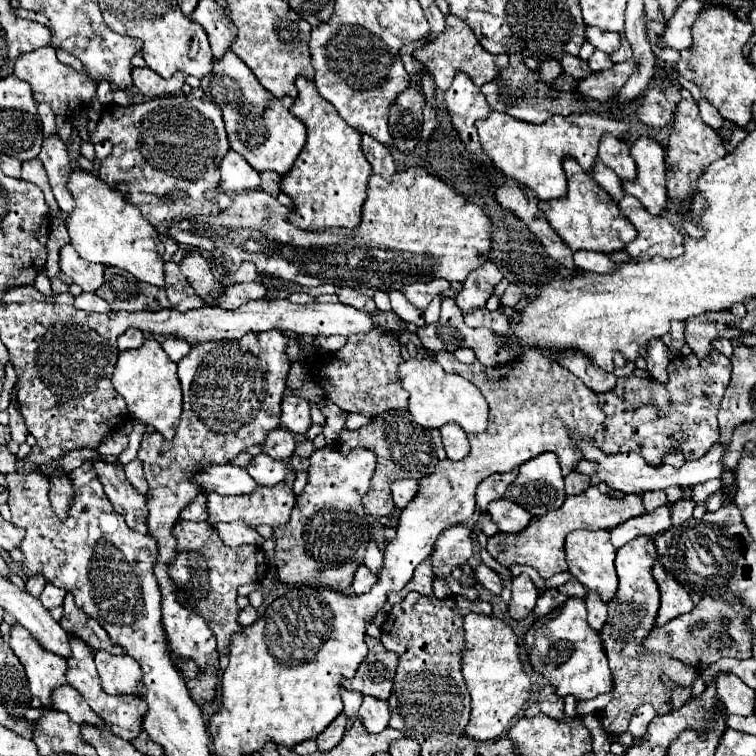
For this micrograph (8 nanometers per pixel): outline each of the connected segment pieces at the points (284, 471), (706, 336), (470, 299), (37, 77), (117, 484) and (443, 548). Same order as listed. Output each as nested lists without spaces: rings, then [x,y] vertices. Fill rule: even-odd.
[[[259,454],[253,458],[249,464],[247,472],[261,482],[261,486],[275,486],[279,482],[285,482],[289,474],[297,476],[299,472],[309,474],[311,468],[311,458],[299,458],[297,454],[285,458],[285,460],[275,460],[267,454]]]
[[[730,310],[716,313],[702,314],[693,316],[687,322],[687,344],[699,358],[709,358],[713,348],[713,342],[720,338],[732,340],[738,338],[738,329],[729,326],[730,318],[735,317]]]
[[[487,260],[481,268],[469,272],[467,280],[463,282],[463,288],[457,292],[457,306],[463,312],[469,312],[471,308],[481,308],[493,294],[493,288],[503,280],[501,270]]]
[[[51,46],[29,52],[29,54],[21,54],[21,58],[17,58],[15,62],[15,76],[31,84],[35,102],[49,104],[55,116],[71,118],[77,112],[85,110],[91,104],[91,100],[97,96],[97,84],[85,72],[77,72],[73,66],[59,62]]]
[[[93,462],[99,482],[105,488],[107,498],[111,500],[113,508],[123,514],[127,526],[139,534],[147,534],[147,494],[139,494],[133,484],[125,478],[123,466],[119,462]]]
[[[451,526],[437,538],[437,546],[433,550],[433,572],[437,578],[451,576],[451,572],[465,564],[467,558],[473,556],[473,536],[475,530],[469,526]]]

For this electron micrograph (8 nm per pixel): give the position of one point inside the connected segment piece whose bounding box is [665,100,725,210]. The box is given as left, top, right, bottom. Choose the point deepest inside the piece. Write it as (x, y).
(693, 145)

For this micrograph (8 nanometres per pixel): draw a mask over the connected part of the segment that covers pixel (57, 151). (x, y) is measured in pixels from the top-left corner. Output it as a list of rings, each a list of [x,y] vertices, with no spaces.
[[[57,136],[45,138],[39,158],[47,170],[49,184],[53,188],[53,196],[55,196],[59,208],[63,210],[63,214],[71,214],[75,210],[75,200],[67,188],[69,176],[73,172],[69,154],[67,154],[67,146]]]

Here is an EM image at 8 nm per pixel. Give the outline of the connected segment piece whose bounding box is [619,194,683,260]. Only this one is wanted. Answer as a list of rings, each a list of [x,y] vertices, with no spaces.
[[[633,196],[619,200],[619,210],[635,226],[637,238],[625,246],[633,260],[649,260],[653,256],[677,258],[683,254],[683,236],[667,218],[645,214],[645,208]]]

